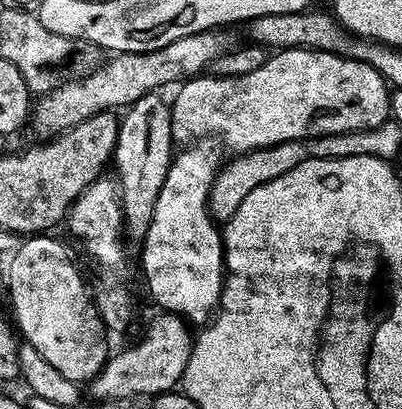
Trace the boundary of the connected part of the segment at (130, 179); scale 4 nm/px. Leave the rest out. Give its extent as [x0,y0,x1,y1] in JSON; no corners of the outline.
[113,91,177,242]

